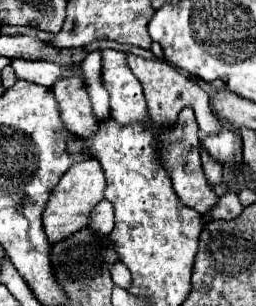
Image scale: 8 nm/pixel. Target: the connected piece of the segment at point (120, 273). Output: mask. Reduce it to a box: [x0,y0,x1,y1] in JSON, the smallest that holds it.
[111,262,131,289]

